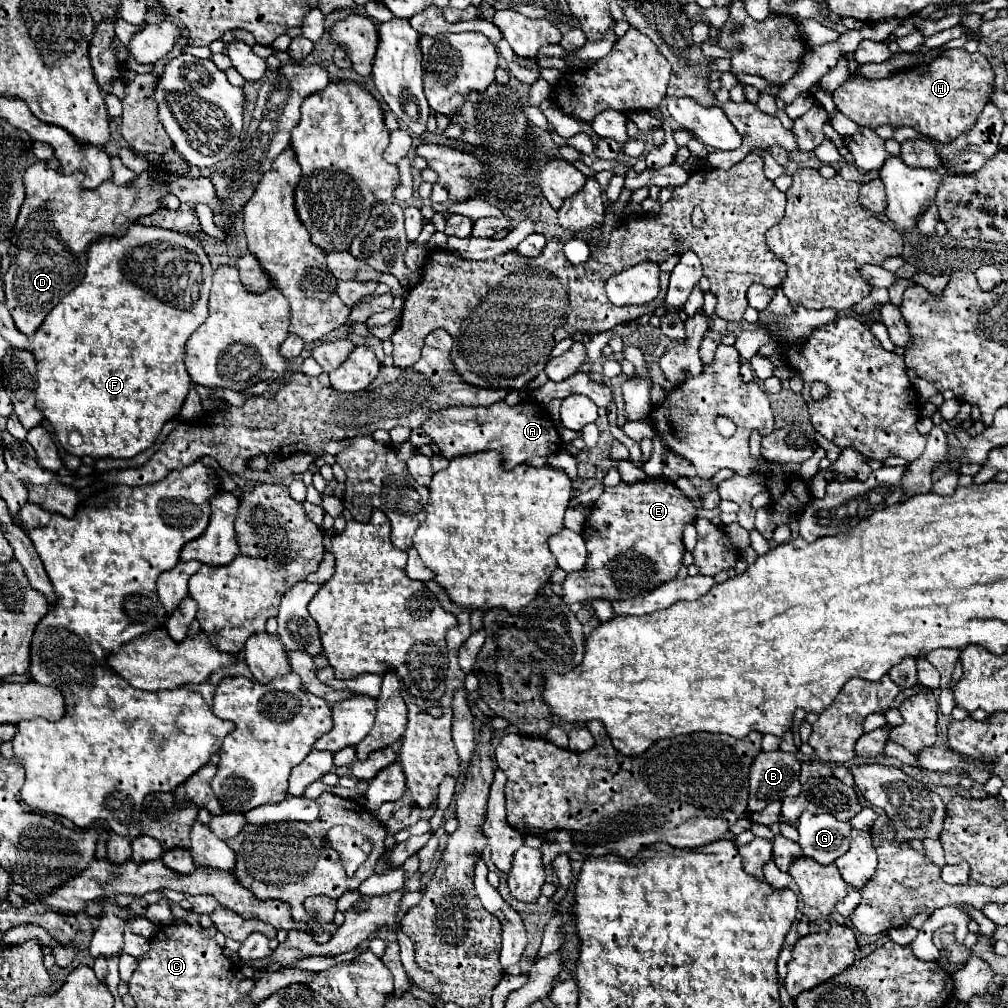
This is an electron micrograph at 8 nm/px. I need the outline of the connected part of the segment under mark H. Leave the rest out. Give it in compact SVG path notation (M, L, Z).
M951 49L931 63L917 63L917 67L897 71L897 75L885 79L867 81L863 77L851 77L833 91L833 101L843 115L861 127L909 125L939 143L949 143L973 127L989 101L993 79L995 73L985 55Z

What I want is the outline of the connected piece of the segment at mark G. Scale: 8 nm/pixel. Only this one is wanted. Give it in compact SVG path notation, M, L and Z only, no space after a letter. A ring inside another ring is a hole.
M803 811L797 821L799 845L803 847L803 853L823 865L833 863L849 849L851 829L849 821L839 821L829 813L813 815Z

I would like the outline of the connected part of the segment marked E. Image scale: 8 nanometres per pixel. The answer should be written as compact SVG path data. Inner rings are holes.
M653 477L649 481L635 483L635 485L619 483L617 487L605 489L603 495L593 505L585 525L587 553L589 553L587 563L581 571L567 575L567 579L563 581L561 599L565 599L567 605L587 603L589 599L607 599L607 601L627 599L631 595L649 591L665 581L675 579L685 553L683 539L681 539L683 525L695 521L695 517L697 517L697 509L691 503L691 499L687 499L673 483L665 481L663 477L657 479Z

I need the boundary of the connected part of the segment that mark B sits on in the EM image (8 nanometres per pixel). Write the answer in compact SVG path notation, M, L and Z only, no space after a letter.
M761 751L749 773L749 811L761 811L769 803L801 793L801 763L793 753Z

